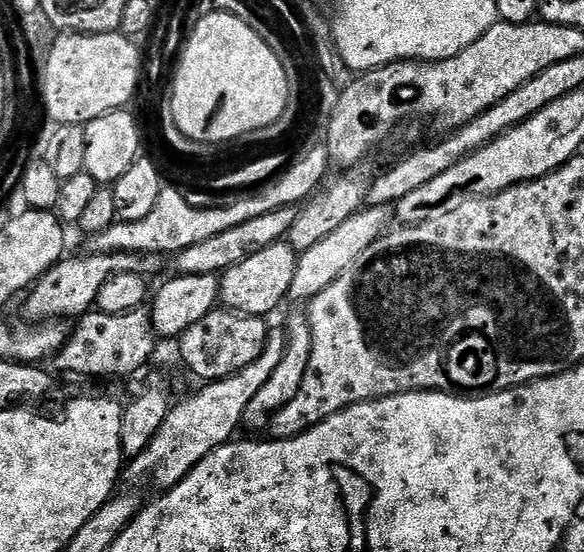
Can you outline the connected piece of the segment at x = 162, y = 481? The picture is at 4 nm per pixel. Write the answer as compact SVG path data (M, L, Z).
M271 328L264 351L260 351L258 358L253 363L248 363L248 367L236 371L236 375L231 377L203 384L198 387L202 389L196 390L191 397L184 398L179 405L171 404L170 413L160 426L160 431L156 431L156 439L152 439L144 452L133 457L125 466L125 480L126 477L130 481L154 477L162 491L180 484L208 454L227 444L237 434L234 432L242 425L248 403L252 403L260 387L268 383L268 378L276 371L280 359L284 359L285 350L285 328Z

